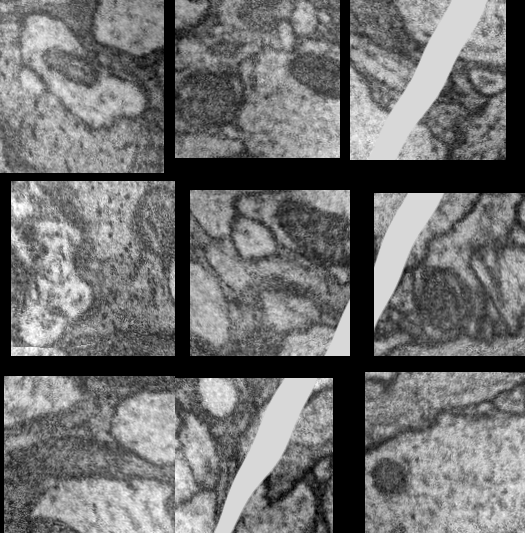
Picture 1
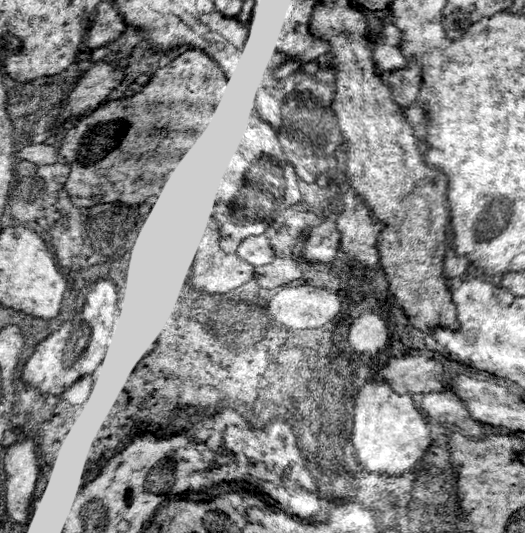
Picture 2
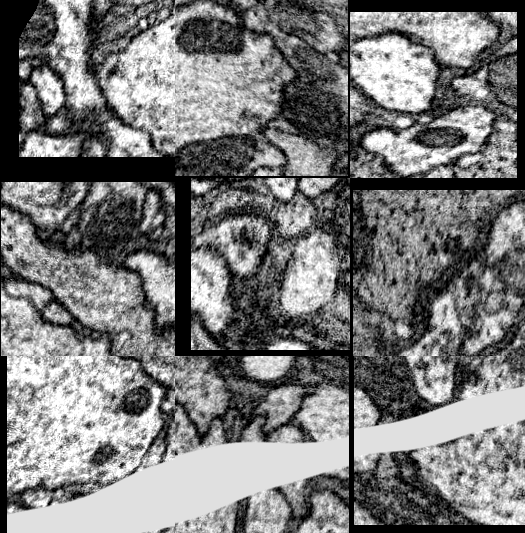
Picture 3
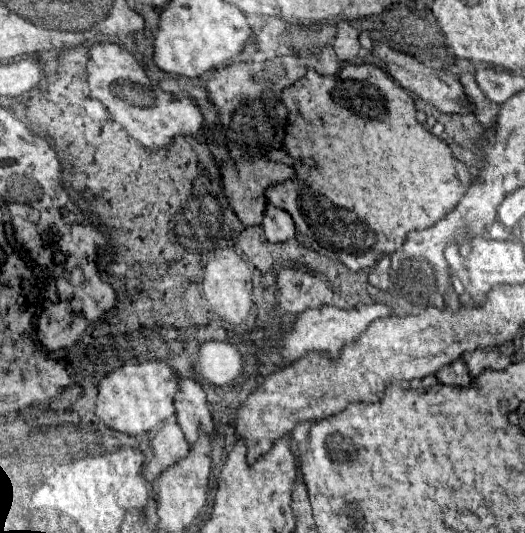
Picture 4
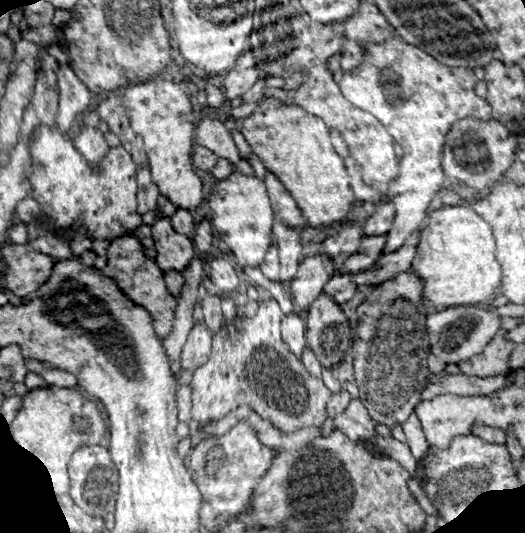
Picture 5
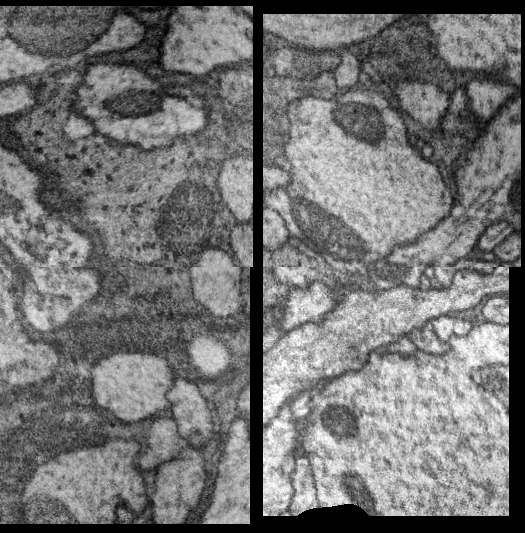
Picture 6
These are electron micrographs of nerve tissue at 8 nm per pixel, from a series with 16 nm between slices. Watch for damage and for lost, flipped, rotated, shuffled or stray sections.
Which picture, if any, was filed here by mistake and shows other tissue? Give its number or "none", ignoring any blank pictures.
5

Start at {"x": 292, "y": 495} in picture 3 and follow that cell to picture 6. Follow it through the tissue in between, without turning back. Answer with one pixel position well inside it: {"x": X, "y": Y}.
{"x": 165, "y": 442}

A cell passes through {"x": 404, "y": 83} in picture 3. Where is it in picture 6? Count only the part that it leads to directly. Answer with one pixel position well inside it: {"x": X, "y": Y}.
{"x": 204, "y": 31}

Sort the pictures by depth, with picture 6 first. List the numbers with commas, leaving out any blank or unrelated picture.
6, 2, 1, 4, 3

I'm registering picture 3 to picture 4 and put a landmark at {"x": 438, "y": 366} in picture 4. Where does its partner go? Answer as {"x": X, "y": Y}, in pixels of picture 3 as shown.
{"x": 72, "y": 309}

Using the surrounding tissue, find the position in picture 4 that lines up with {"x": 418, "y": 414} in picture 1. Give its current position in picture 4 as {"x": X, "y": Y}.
{"x": 366, "y": 386}

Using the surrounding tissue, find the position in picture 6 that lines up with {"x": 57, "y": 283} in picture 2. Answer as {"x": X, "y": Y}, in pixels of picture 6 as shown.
{"x": 199, "y": 67}

